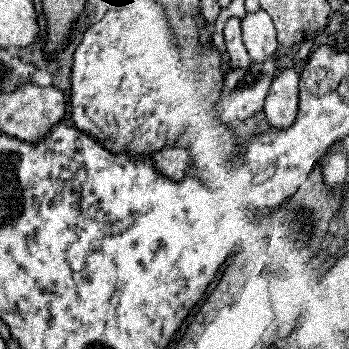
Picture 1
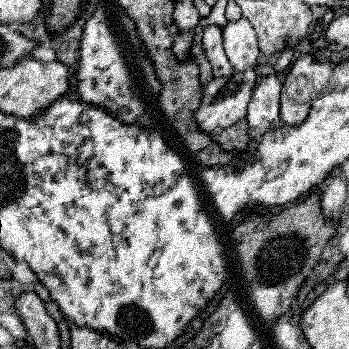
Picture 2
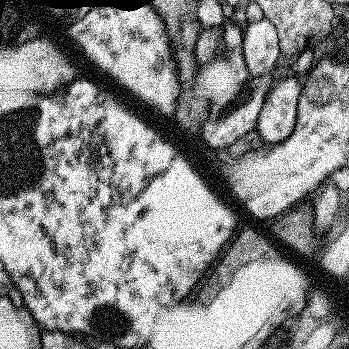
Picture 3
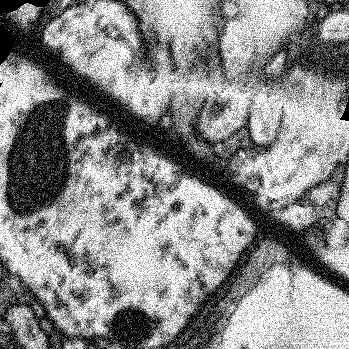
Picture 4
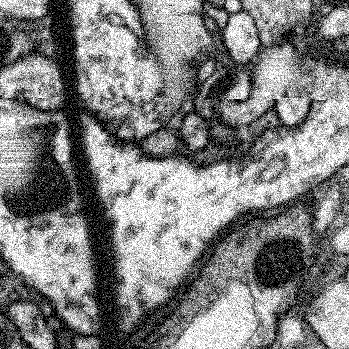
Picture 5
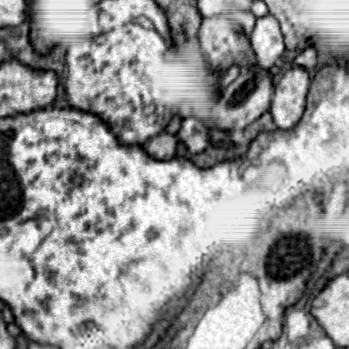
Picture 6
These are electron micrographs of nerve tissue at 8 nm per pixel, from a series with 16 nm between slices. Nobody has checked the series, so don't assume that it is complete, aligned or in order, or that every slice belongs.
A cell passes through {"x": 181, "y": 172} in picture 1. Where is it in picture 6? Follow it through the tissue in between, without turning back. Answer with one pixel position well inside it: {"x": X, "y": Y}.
{"x": 162, "y": 148}

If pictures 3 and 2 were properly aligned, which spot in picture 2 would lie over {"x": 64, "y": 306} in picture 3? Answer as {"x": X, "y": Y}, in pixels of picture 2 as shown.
{"x": 91, "y": 302}

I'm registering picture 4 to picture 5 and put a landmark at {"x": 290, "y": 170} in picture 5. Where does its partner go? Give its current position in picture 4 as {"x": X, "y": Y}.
{"x": 266, "y": 188}

